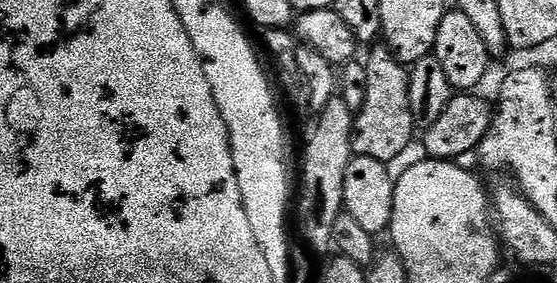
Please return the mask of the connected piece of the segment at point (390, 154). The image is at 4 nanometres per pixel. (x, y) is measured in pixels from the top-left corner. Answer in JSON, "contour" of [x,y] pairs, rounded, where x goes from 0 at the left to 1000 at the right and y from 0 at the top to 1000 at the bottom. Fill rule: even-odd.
{"contour":[[[666,166],[664,201],[657,212],[654,237],[654,293],[657,304],[657,343],[654,375],[641,385],[636,413],[636,544],[654,558],[675,558],[706,572],[713,551],[722,551],[729,537],[729,519],[743,495],[743,396],[747,410],[747,375],[736,357],[736,261],[731,230],[724,226],[698,166]]]}

